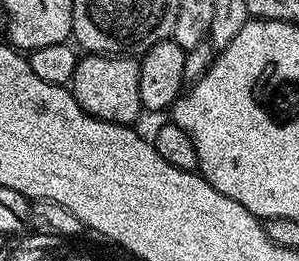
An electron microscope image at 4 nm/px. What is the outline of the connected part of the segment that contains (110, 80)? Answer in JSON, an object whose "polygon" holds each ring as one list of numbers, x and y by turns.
{"polygon":[[86,53,79,58,74,78,72,94,86,114,109,123,137,124,138,114,144,108,140,101,140,69,137,58,129,59,129,54,96,55]]}

